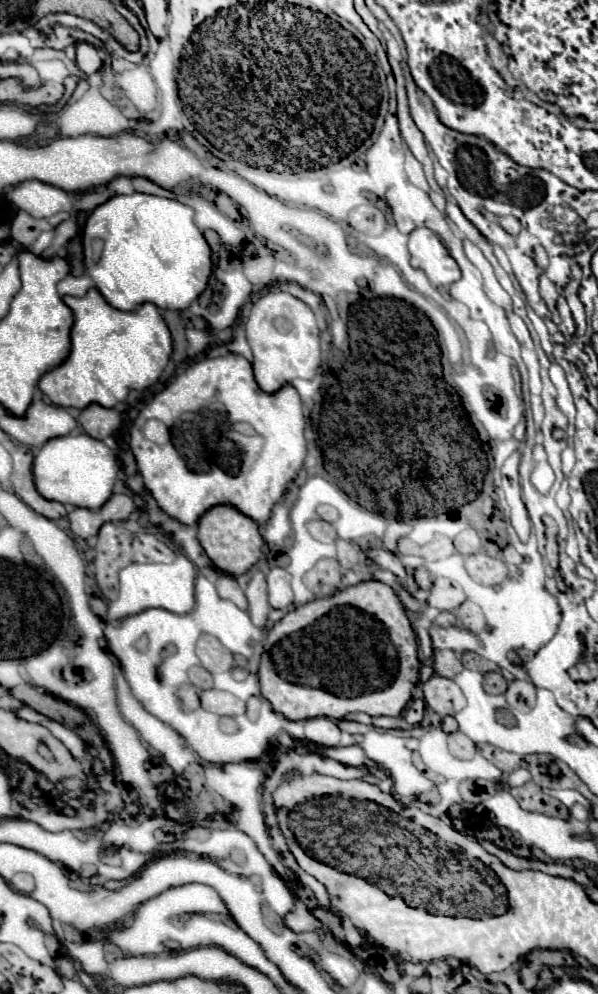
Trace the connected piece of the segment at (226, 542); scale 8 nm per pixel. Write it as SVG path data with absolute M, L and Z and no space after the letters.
M214 506L210 508L198 522L198 542L212 560L212 564L224 572L226 576L240 576L252 570L262 556L262 536L258 532L258 524L248 516L240 514L232 506Z

